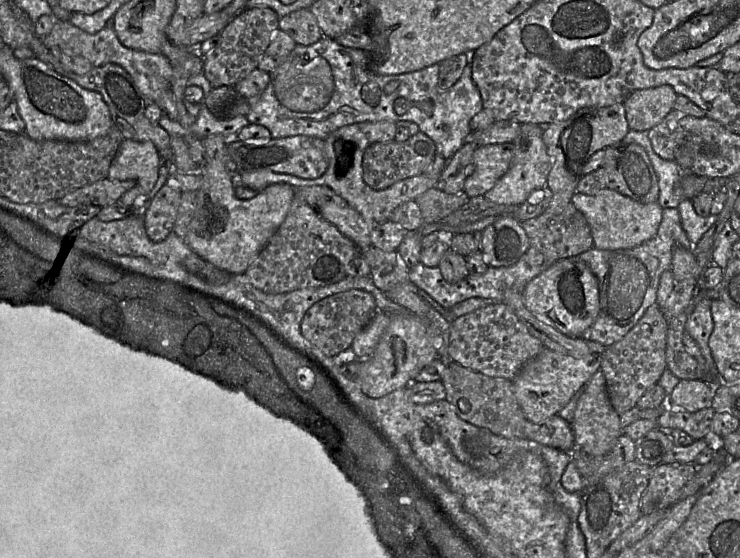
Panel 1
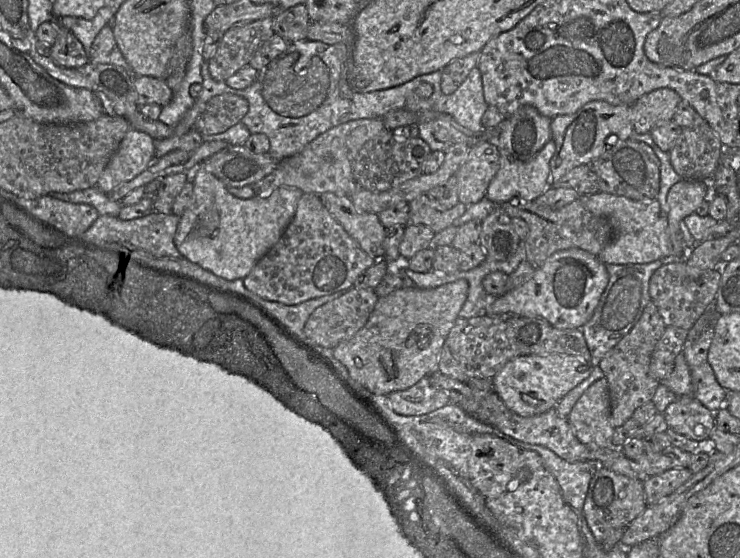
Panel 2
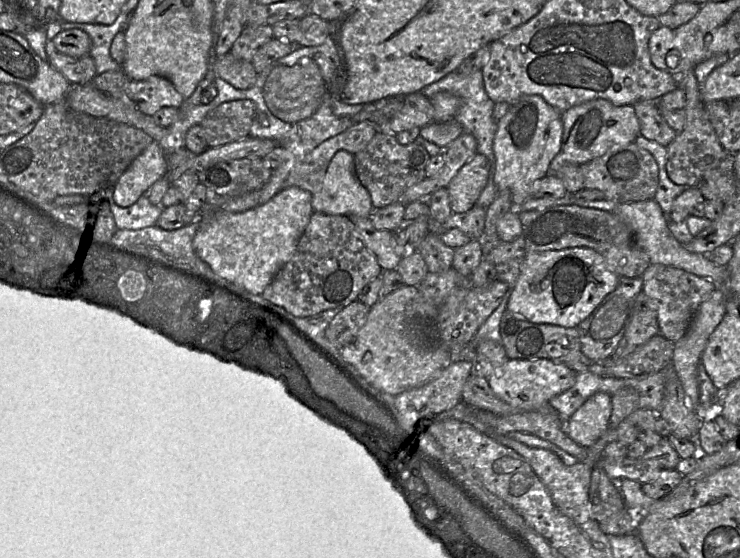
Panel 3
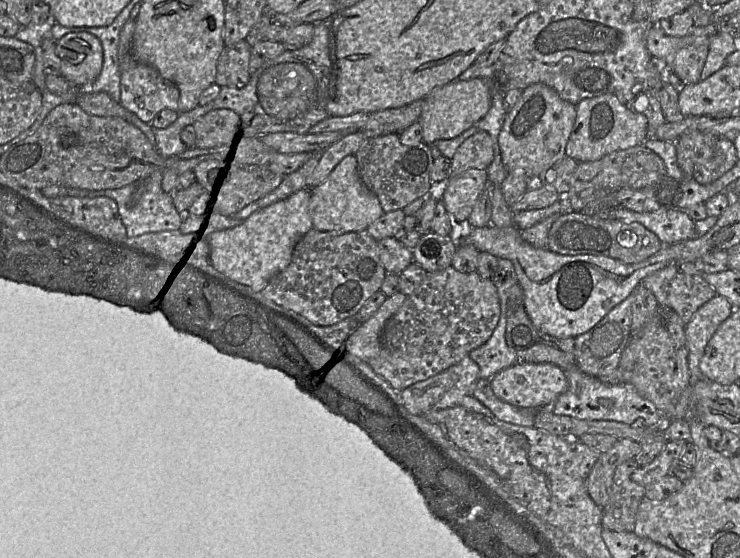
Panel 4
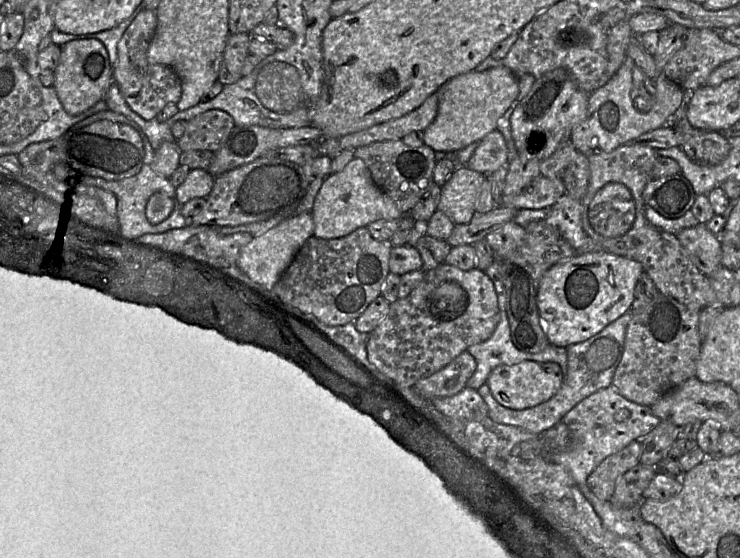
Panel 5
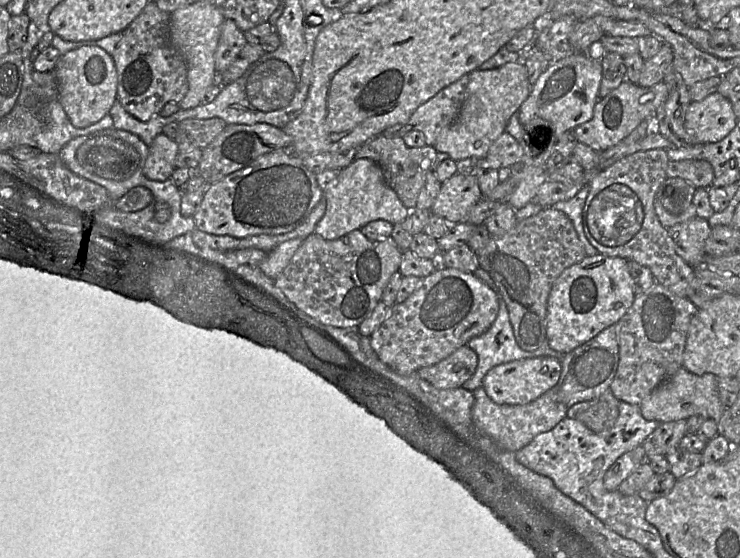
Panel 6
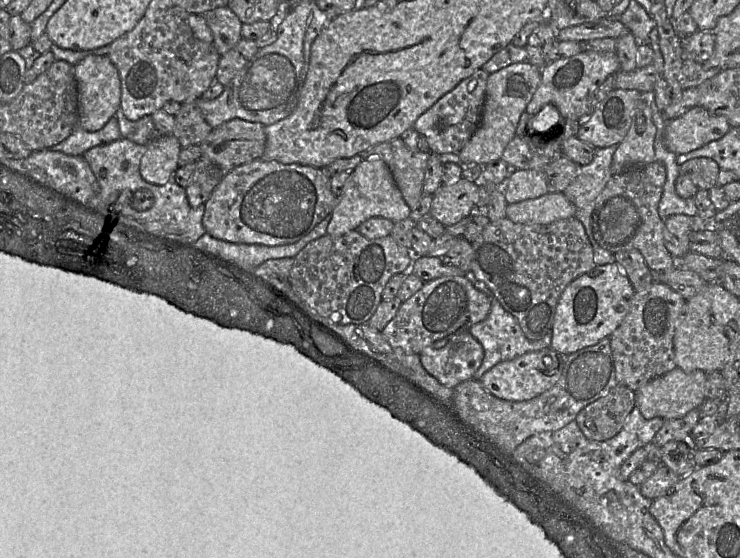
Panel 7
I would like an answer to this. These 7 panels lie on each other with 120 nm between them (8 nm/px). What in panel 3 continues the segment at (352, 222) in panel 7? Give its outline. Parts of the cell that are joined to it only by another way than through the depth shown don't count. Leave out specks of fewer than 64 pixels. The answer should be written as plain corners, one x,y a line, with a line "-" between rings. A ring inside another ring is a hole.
338,151
331,159
320,189
311,194
313,212
368,218
374,206
355,175
354,154

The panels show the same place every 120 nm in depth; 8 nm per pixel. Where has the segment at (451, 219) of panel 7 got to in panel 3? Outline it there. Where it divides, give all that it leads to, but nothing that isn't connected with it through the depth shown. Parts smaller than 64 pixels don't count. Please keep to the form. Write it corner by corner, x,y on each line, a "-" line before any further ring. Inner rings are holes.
476,153
454,176
447,186
452,213
467,213
477,202
489,178
490,163
485,155

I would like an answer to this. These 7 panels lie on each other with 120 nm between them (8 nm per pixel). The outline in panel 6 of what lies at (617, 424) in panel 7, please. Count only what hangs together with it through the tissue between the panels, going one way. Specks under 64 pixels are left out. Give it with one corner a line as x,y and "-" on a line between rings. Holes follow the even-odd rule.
607,390
599,397
587,402
574,404
567,412
567,417
582,422
594,433
611,428
619,416
620,401

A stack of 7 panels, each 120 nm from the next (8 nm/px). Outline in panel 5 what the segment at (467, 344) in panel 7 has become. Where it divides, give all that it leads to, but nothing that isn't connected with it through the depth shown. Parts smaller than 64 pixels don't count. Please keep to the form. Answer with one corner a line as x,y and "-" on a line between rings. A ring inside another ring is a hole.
464,350
442,369
418,380
413,388
424,397
449,397
466,387
476,368
476,359

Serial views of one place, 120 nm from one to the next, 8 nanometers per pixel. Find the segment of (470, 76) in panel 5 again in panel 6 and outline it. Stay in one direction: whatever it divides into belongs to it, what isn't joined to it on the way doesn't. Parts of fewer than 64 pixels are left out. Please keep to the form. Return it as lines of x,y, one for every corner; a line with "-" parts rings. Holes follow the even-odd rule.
522,60
504,64
489,70
474,70
468,74
469,81
456,120
444,129
434,148
447,153
455,161
465,158
484,159
492,143
505,132
511,116
528,98
532,85

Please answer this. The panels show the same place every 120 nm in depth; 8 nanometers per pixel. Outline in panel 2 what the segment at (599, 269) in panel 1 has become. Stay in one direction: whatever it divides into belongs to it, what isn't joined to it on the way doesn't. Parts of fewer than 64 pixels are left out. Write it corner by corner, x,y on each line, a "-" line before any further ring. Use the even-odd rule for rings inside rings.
656,260
647,264
606,264
609,280
591,319
581,327
593,361
599,362
638,322
650,303
649,283
653,273
668,263

